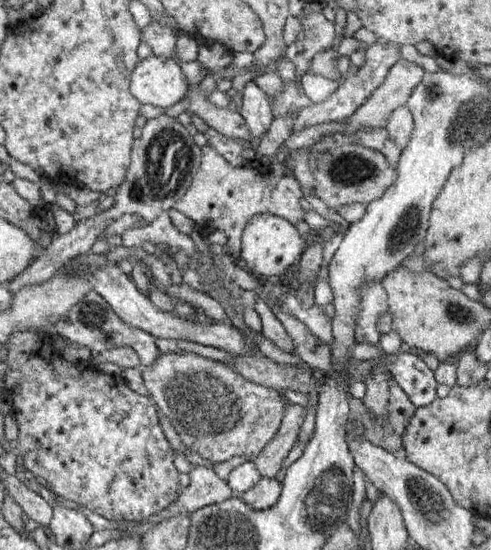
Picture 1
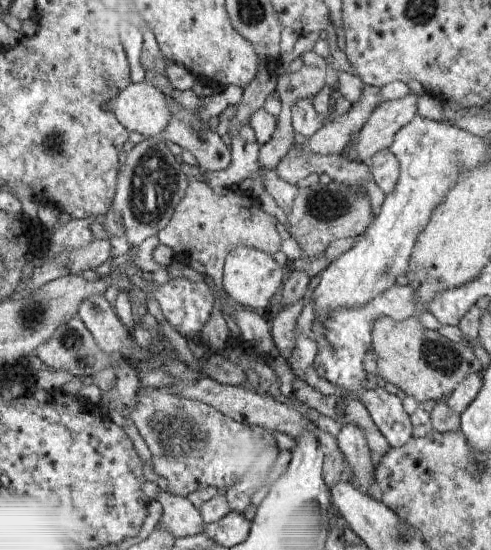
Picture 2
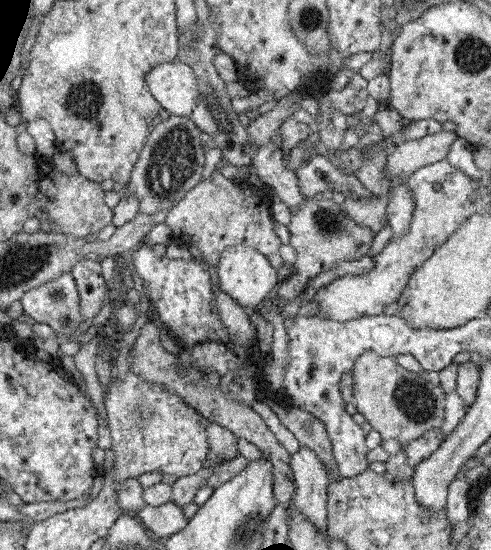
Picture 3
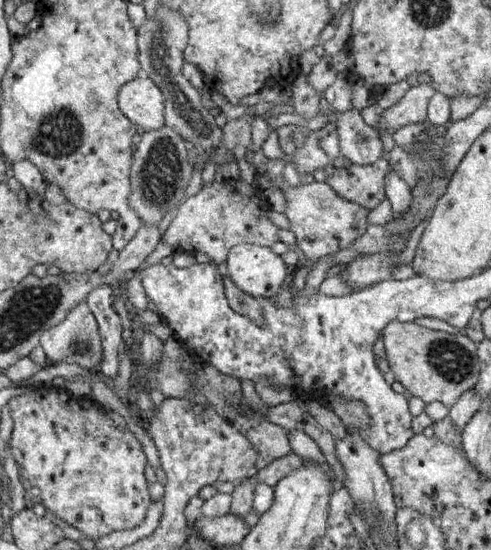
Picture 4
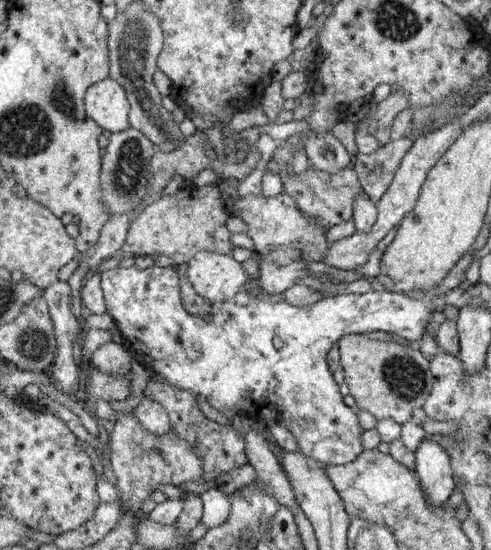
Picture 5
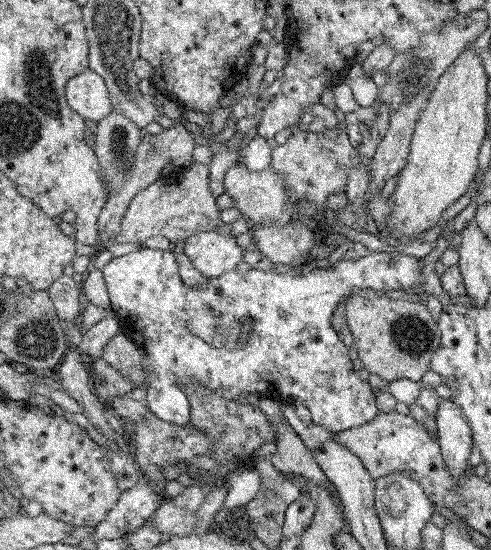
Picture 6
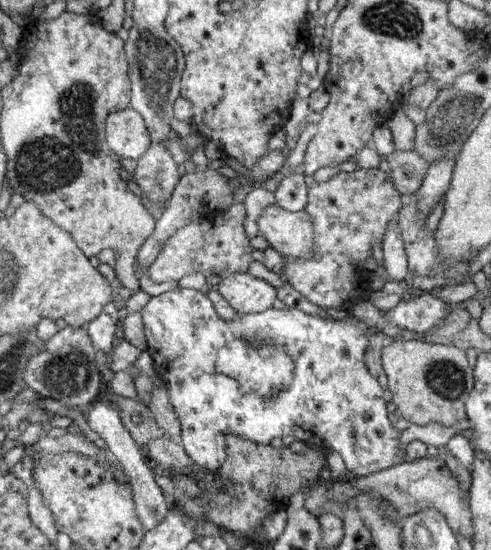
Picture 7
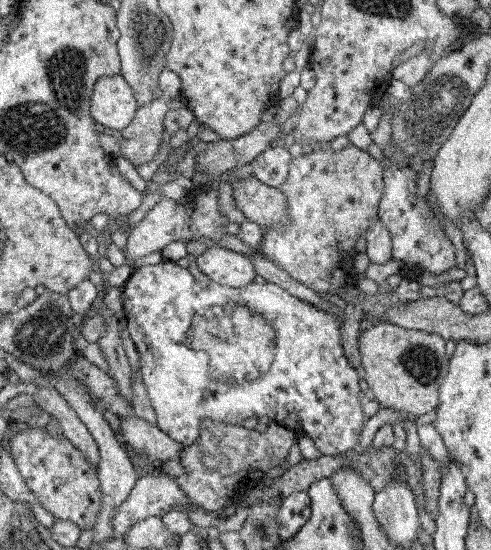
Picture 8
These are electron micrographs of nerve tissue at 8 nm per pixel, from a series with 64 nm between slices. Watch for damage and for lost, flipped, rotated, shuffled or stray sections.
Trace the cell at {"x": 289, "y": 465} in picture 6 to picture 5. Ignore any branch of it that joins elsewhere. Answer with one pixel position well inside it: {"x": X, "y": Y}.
{"x": 269, "y": 472}

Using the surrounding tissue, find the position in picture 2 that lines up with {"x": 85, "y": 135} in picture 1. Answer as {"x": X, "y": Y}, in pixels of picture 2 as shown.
{"x": 75, "y": 159}

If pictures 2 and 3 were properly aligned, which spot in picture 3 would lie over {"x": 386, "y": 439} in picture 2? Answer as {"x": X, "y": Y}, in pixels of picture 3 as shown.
{"x": 344, "y": 467}

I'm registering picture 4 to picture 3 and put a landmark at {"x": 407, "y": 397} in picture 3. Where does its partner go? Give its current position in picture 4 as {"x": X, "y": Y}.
{"x": 444, "y": 357}

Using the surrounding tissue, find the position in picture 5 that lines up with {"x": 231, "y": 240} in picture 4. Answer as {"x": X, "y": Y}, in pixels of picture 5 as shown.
{"x": 196, "y": 247}

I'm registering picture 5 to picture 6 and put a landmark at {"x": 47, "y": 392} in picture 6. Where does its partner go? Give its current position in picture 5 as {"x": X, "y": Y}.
{"x": 29, "y": 392}

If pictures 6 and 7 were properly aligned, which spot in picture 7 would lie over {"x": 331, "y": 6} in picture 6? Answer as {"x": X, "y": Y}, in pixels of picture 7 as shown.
{"x": 373, "y": 48}

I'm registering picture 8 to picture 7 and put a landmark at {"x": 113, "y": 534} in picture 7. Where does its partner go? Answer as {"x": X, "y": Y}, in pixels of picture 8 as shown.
{"x": 84, "y": 504}

